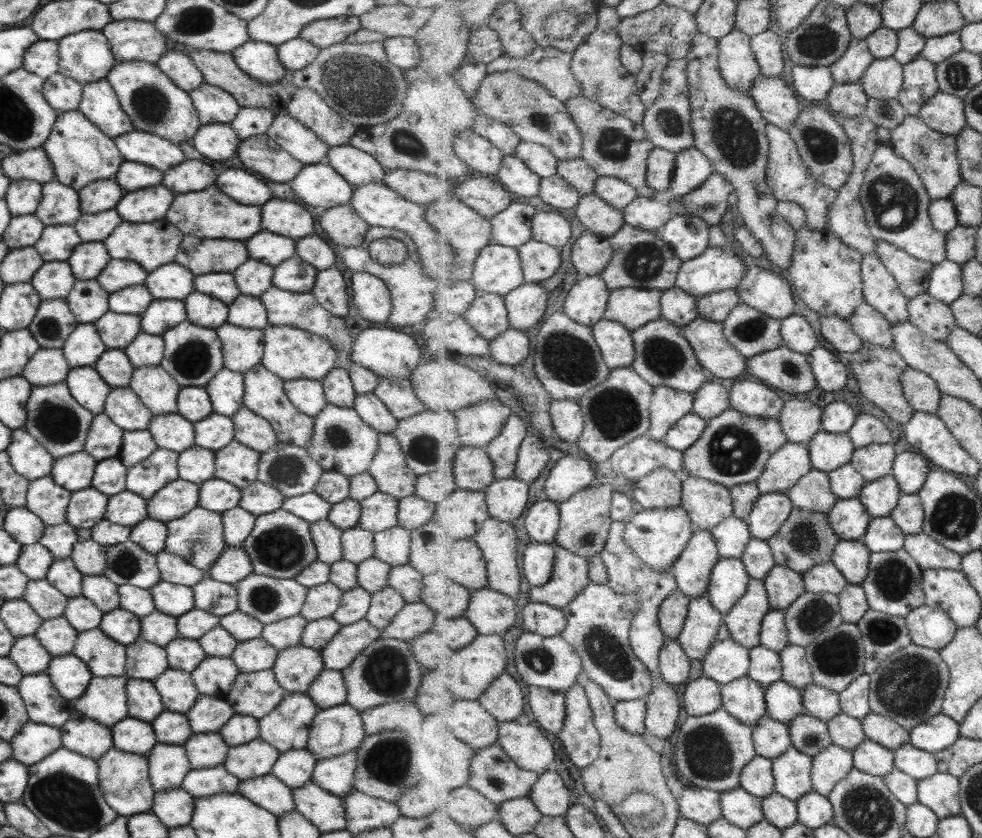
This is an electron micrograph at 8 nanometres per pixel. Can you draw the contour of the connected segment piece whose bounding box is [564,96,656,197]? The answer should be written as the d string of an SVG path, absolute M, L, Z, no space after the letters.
M579 96L573 100L565 100L564 103L568 105L573 120L576 120L580 131L584 133L584 150L581 157L592 165L600 176L615 176L636 188L639 197L653 197L656 190L647 182L648 158L656 146L644 129L644 123L633 122L630 118L586 97Z

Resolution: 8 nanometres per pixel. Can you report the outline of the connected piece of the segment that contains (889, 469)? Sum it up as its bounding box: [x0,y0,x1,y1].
[851,444,897,483]

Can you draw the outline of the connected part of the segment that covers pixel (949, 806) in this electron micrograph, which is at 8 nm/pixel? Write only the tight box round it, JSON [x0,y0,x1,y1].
[918,770,963,819]

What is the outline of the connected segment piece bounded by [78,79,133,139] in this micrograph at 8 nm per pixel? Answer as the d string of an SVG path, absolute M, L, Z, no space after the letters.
M105 79L82 86L78 111L111 139L133 131L131 121L121 110L117 96Z

